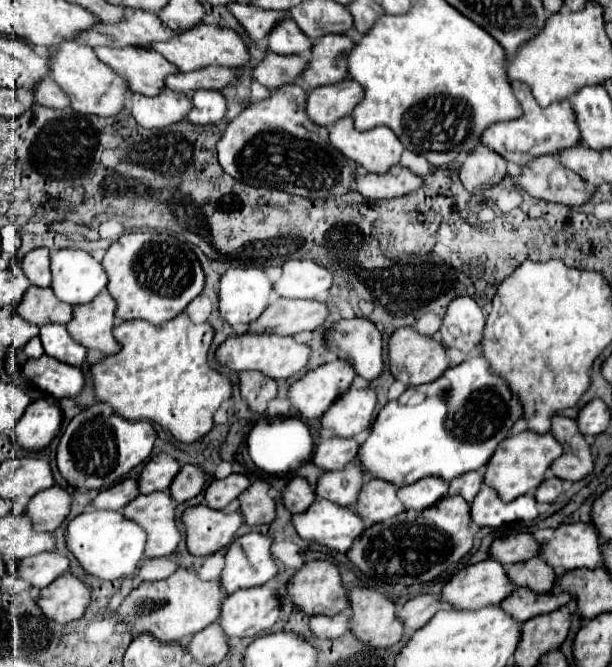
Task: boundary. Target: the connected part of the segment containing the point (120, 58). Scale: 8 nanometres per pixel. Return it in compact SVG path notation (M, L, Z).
M97 46L93 50L99 60L103 60L113 72L125 78L131 92L139 92L145 96L155 96L165 86L165 76L177 72L173 64L169 64L159 52L151 48L145 50L139 46Z

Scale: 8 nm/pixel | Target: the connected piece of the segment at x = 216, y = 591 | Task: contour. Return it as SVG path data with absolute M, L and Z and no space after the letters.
M177 568L169 578L157 582L143 582L139 588L133 588L129 596L123 598L115 616L133 624L133 636L143 632L151 632L163 642L173 642L181 638L189 638L213 624L221 616L221 604L225 600L225 592L221 588L221 580L201 580L195 572L187 568Z

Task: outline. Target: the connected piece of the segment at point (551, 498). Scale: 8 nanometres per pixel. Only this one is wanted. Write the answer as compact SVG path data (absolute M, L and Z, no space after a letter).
M547 478L539 484L537 492L535 492L535 498L537 502L555 502L557 496L563 492L563 482L559 478Z

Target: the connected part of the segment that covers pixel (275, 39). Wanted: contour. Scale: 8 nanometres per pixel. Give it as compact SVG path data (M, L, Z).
M283 18L279 20L271 34L269 34L269 42L267 42L267 48L271 52L277 52L277 54L297 54L297 52L309 52L311 48L311 42L309 38L297 28L295 20L293 18Z

